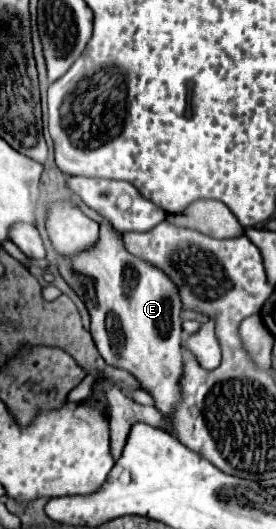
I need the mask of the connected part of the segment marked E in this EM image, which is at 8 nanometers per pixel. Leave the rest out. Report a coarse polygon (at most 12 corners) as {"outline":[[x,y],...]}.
{"outline":[[102,220],[60,264],[106,364],[170,418],[180,398],[182,300]]}

